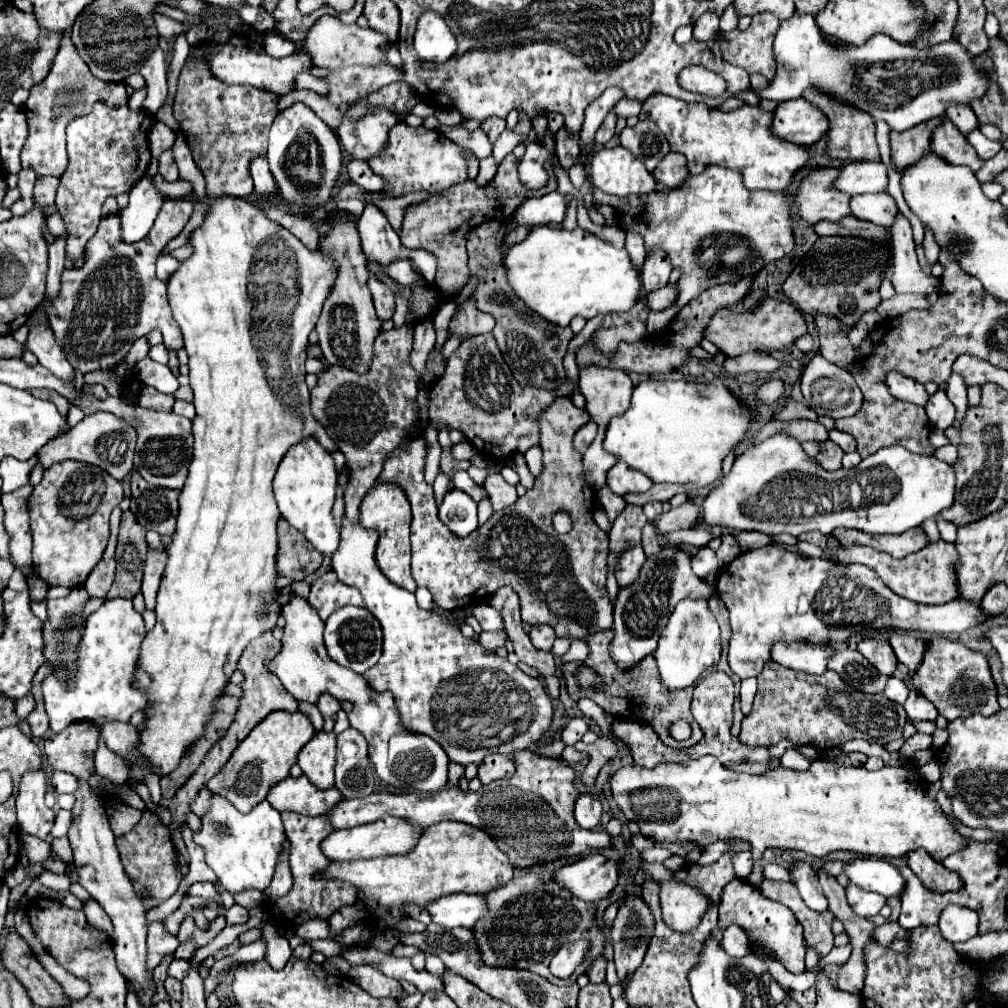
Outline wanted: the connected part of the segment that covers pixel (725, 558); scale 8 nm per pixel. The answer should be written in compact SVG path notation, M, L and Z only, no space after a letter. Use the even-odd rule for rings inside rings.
M724 534L722 536L722 544L716 550L716 554L718 554L720 566L726 566L730 560L734 560L738 556L738 542L736 542L736 538L732 534Z

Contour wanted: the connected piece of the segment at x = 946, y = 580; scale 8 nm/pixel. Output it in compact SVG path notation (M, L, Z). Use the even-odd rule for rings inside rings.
M806 532L802 536L798 536L798 540L806 540L814 546L818 546L826 556L828 560L832 562L840 562L840 564L852 564L852 562L860 562L868 568L872 568L880 580L898 596L902 598L908 598L908 600L914 600L914 602L922 602L922 604L944 604L944 602L950 602L958 596L958 588L956 588L956 582L954 582L954 562L958 560L958 554L956 554L956 548L950 544L950 542L944 542L944 540L938 540L938 542L928 542L926 548L906 556L906 558L900 558L896 560L889 554L882 554L878 550L872 550L872 548L864 548L860 544L850 544L850 546L844 546L838 542L838 548L830 548L828 546L828 540L830 540L832 534L822 534L822 532Z

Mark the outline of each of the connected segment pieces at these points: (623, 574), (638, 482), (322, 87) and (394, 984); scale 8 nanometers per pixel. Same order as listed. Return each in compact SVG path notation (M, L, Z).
M640 544L630 548L630 552L622 554L622 558L616 566L616 580L618 580L620 588L628 588L630 584L634 584L634 580L638 580L644 562L646 562L646 558L644 558Z
M618 462L610 468L606 484L614 494L626 496L626 494L646 492L652 486L652 480L642 476L642 472L638 472L638 470L628 468L624 462Z
M302 72L302 76L298 76L298 84L294 84L294 88L296 90L314 90L318 94L326 92L326 84L320 78L312 76L310 72Z
M354 966L350 970L350 980L354 984L358 984L360 988L364 988L374 998L394 998L394 1000L402 1000L402 998L408 996L402 990L402 986L398 984L398 980L392 980L392 978L384 976L380 970L376 970L372 966Z

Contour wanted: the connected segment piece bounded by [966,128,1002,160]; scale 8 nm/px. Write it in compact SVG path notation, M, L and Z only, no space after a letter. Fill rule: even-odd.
M978 128L976 130L972 130L970 132L970 136L966 136L968 140L970 140L970 144L974 146L974 150L976 150L976 154L982 158L982 160L988 160L988 158L992 158L998 150L1000 150L1000 140L998 142L994 142L994 140L988 140Z

